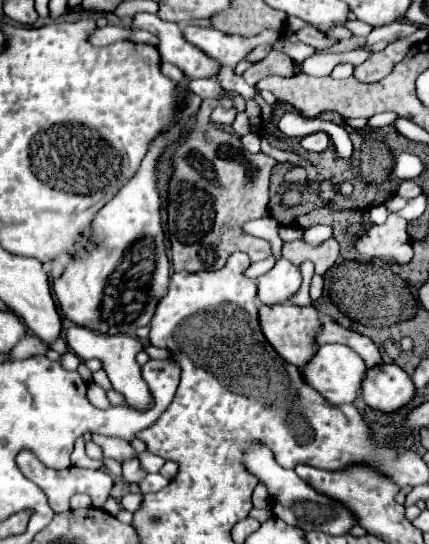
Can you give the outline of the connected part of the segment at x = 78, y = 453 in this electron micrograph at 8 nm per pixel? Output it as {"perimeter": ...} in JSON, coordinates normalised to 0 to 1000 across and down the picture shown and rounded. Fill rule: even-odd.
{"perimeter":[[[182,807],[177,811],[163,844],[168,844],[168,855],[177,855],[177,858],[196,858],[196,862],[242,862],[238,847],[219,847],[219,844],[210,844],[196,833],[196,807]]]}

